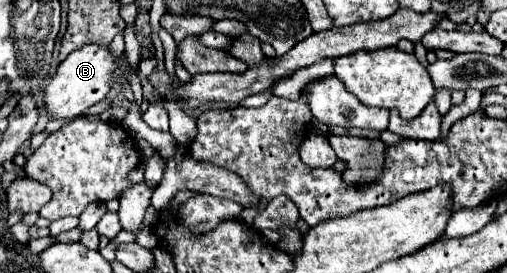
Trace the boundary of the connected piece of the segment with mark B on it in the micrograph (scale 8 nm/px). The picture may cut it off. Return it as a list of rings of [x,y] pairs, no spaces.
[[[84,45],[82,49],[70,53],[60,65],[56,75],[50,79],[50,83],[44,89],[42,109],[48,115],[50,121],[64,121],[64,119],[76,119],[84,115],[94,103],[102,101],[106,93],[110,91],[114,83],[114,67],[120,65],[120,59],[112,57],[108,47],[102,45]]]

